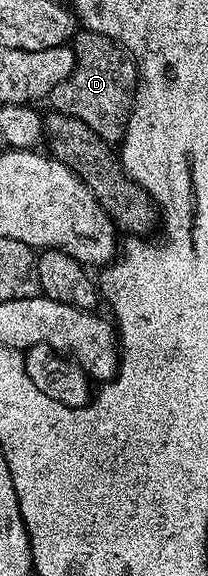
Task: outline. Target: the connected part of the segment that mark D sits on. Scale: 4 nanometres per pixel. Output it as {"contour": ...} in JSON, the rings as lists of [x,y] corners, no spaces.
{"contour":[[[77,30],[70,46],[76,55],[76,64],[70,77],[52,90],[50,96],[51,110],[61,111],[63,115],[69,115],[86,125],[90,125],[90,129],[94,129],[94,133],[102,136],[108,144],[119,144],[120,140],[124,138],[124,125],[128,121],[128,113],[132,110],[132,97],[136,94],[136,63],[120,44],[97,31]]]}

